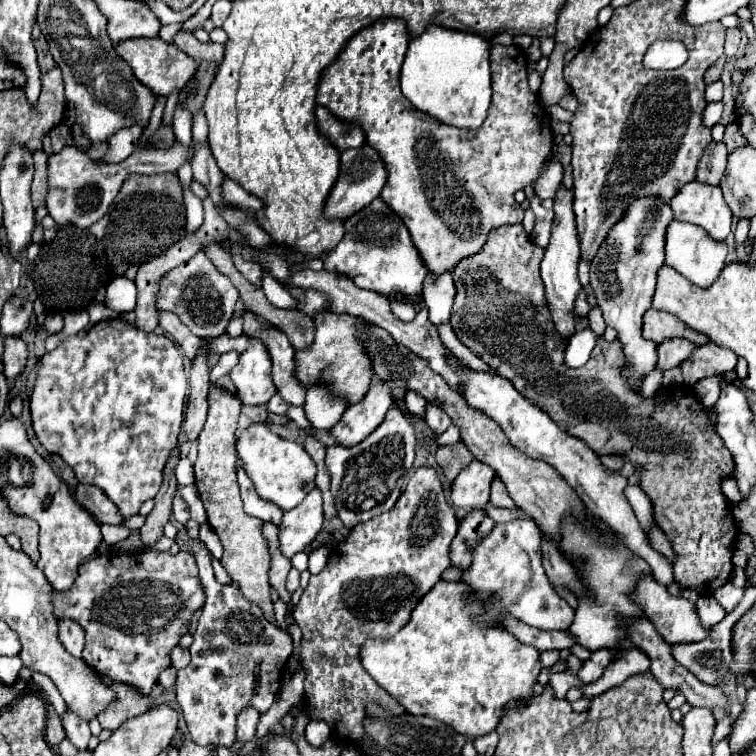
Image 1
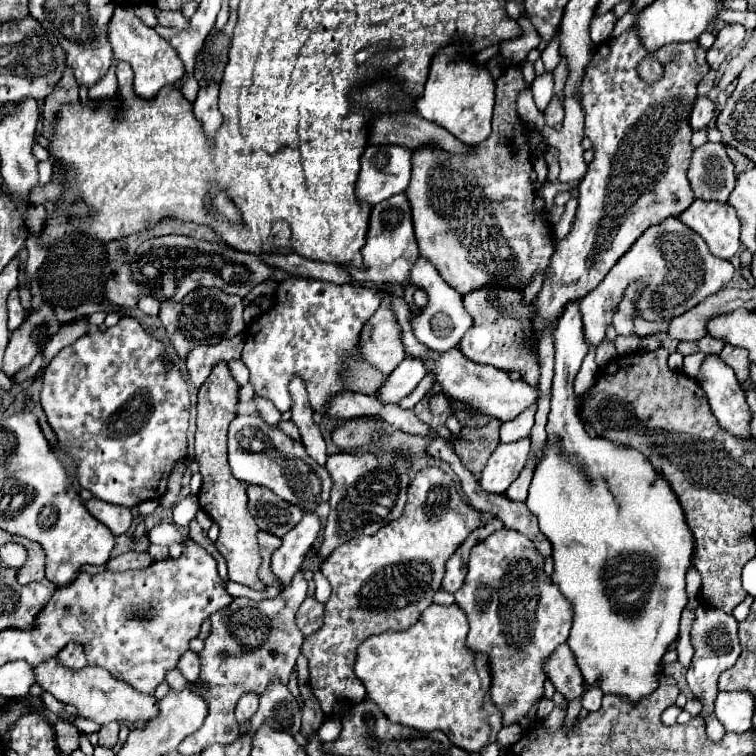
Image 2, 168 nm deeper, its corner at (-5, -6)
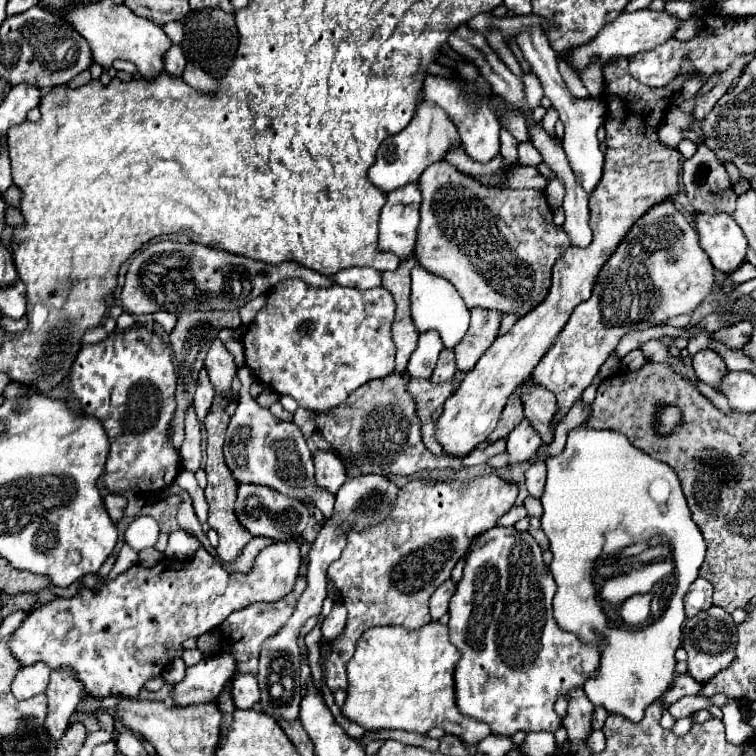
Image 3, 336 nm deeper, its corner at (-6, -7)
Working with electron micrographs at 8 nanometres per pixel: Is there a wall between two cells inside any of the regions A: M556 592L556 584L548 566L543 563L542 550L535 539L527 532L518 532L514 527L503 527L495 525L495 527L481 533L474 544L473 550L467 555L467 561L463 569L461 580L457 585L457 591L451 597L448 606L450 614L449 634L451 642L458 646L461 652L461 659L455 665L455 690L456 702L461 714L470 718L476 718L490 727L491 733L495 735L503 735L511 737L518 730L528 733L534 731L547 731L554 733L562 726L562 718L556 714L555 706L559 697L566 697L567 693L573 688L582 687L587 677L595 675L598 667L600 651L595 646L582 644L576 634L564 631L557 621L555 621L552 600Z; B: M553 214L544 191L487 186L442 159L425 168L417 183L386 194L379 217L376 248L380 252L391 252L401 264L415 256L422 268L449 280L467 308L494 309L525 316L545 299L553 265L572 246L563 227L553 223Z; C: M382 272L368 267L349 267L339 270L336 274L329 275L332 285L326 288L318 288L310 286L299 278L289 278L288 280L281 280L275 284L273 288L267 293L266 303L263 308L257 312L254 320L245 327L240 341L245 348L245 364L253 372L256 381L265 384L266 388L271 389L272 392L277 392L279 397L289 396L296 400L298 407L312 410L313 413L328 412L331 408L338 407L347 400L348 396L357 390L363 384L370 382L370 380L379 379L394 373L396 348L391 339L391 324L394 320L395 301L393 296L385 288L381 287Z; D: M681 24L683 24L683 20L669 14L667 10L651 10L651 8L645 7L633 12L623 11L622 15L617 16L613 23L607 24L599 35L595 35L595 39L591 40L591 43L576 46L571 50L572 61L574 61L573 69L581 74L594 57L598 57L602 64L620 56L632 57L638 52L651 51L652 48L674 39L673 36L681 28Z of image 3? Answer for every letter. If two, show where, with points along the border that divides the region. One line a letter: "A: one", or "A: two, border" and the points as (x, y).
A: one
B: two, border (417, 183), (421, 201), (414, 255)
C: two, border (332, 285), (338, 284), (357, 288), (380, 286)
D: one

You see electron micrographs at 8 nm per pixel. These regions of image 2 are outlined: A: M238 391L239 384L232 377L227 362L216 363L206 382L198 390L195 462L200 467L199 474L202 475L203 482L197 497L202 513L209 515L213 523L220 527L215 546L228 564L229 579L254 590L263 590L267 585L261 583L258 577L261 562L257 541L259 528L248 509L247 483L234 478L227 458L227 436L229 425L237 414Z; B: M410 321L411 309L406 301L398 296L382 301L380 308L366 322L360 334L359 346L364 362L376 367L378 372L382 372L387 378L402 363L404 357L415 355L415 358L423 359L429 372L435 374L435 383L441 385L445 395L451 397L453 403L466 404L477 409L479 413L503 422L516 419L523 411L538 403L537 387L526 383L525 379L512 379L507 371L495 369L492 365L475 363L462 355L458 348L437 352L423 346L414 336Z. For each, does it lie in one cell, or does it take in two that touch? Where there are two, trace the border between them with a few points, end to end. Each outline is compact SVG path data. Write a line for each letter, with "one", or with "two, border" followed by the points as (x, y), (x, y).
A: one
B: two, border (389, 299), (394, 319), (398, 324), (401, 343), (407, 354)

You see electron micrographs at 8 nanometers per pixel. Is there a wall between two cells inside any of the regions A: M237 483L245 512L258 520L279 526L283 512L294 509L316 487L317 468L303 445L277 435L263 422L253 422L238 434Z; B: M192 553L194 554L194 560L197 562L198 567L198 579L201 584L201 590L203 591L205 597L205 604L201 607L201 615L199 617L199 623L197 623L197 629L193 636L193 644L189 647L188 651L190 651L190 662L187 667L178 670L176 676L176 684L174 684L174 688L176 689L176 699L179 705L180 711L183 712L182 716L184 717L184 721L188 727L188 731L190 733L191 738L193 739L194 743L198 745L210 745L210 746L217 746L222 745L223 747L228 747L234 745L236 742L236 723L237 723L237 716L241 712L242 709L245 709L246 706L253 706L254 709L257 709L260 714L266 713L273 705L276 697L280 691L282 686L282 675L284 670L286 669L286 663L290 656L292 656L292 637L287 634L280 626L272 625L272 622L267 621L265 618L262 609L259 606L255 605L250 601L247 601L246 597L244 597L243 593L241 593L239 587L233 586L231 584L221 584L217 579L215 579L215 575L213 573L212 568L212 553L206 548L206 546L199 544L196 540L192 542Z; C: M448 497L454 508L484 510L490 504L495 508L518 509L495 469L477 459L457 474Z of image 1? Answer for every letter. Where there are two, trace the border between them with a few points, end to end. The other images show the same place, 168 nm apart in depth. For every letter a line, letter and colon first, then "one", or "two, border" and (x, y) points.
A: two, border (239, 465), (244, 469), (256, 493), (283, 511)
B: one
C: two, border (497, 475), (491, 481), (489, 487), (488, 500), (490, 503)

